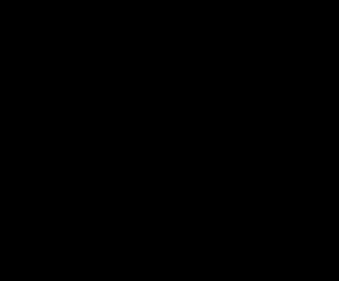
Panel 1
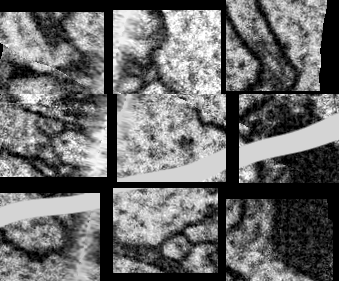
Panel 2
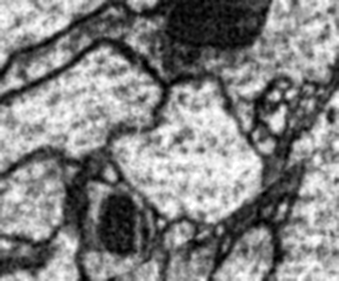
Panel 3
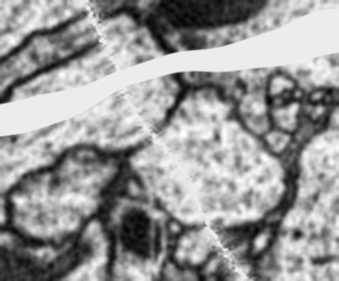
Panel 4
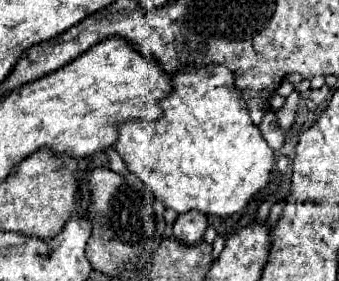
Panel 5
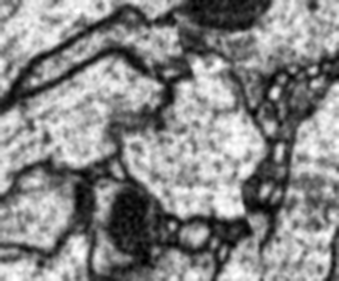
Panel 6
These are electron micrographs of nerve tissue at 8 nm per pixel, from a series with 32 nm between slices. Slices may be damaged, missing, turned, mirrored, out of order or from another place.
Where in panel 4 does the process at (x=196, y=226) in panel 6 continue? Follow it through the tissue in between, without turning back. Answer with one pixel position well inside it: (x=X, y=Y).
(x=192, y=247)

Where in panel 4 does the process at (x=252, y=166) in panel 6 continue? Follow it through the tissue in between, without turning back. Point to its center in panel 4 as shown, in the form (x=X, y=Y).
(x=205, y=172)

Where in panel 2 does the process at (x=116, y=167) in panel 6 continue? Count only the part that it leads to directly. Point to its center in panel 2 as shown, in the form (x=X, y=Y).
(x=131, y=84)

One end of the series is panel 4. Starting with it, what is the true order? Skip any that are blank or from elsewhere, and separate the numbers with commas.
4, 2, 3, 5, 6

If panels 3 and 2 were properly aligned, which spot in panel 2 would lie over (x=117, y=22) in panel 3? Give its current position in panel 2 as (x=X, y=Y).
(x=276, y=78)

